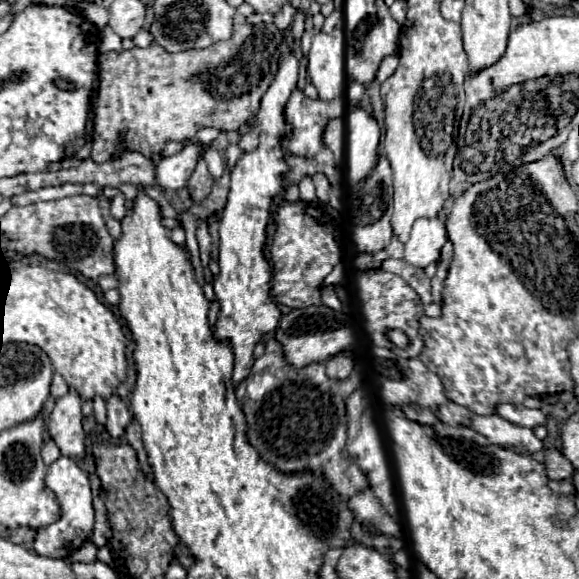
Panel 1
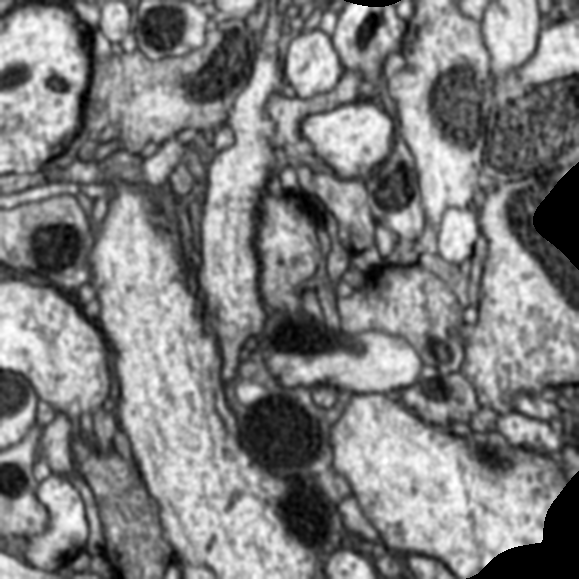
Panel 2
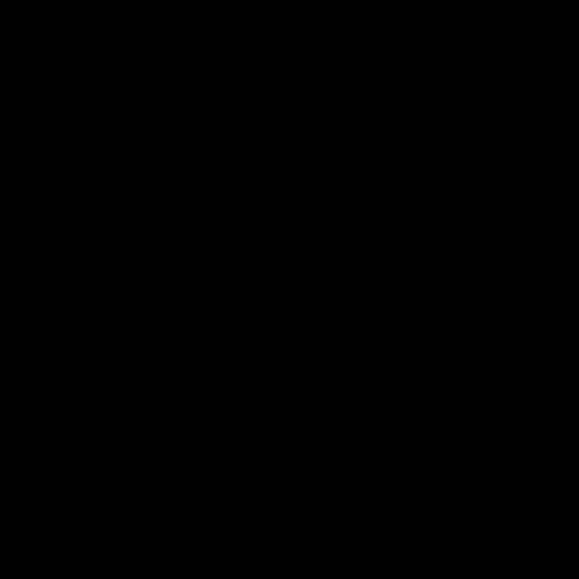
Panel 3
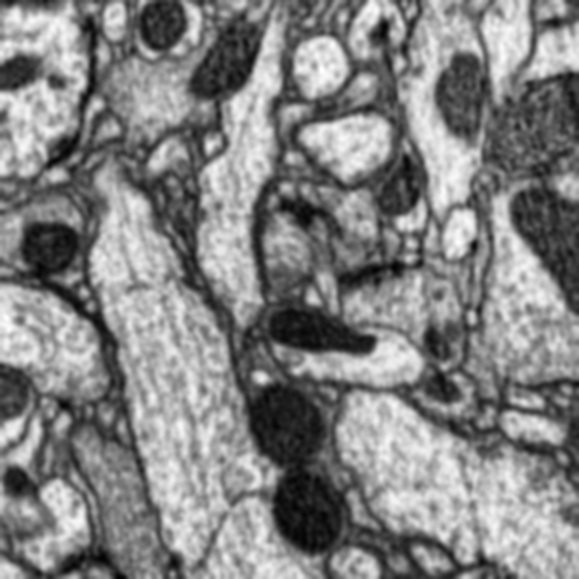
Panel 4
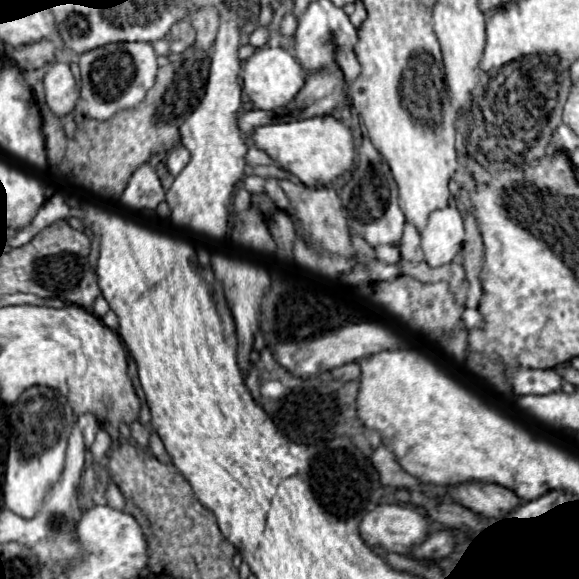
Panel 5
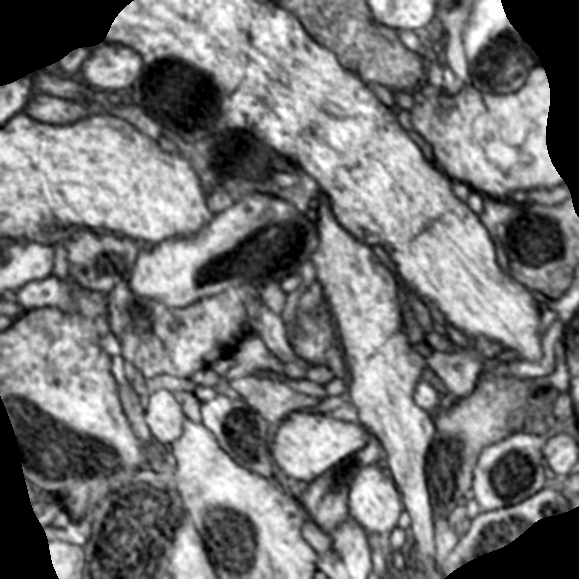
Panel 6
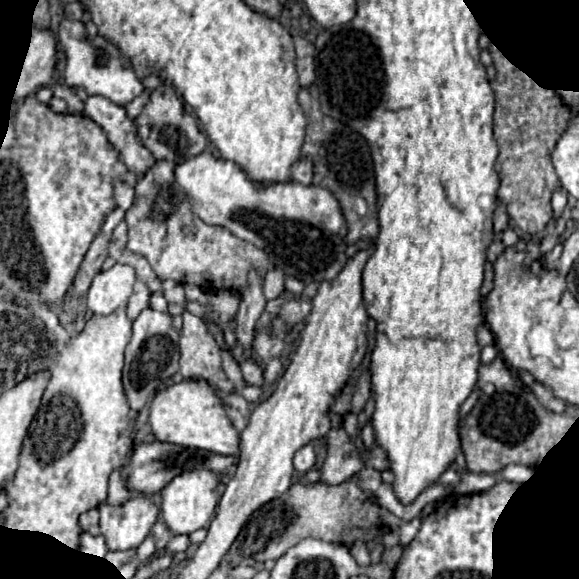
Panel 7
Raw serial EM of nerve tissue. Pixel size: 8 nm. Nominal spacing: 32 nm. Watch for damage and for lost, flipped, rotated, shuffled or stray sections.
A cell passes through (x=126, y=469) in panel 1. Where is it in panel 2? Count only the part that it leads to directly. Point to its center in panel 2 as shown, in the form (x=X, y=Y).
(x=135, y=547)

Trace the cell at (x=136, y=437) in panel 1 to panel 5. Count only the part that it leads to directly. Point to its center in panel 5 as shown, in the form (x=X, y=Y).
(x=157, y=447)

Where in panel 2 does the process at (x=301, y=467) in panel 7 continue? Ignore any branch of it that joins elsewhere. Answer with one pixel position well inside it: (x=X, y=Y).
(x=225, y=138)

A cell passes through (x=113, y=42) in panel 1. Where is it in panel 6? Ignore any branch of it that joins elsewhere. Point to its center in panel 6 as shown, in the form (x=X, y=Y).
(x=563, y=409)

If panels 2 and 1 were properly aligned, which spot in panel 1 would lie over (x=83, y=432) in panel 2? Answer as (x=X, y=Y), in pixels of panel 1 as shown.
(x=96, y=411)

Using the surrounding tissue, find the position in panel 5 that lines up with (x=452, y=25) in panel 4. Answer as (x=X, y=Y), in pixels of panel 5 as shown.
(x=403, y=25)

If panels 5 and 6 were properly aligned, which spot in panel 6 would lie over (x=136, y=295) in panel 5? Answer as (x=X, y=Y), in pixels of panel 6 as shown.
(x=441, y=219)

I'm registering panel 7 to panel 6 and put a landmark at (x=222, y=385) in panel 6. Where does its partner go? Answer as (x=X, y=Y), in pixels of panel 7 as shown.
(x=178, y=308)

